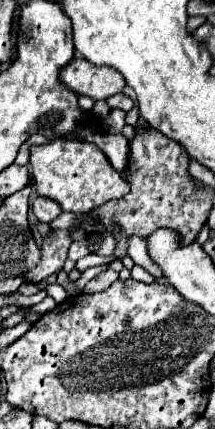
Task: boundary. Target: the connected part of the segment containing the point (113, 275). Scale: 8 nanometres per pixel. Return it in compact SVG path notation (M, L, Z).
M108 268L108 270L100 272L98 276L94 276L94 278L84 286L84 290L82 290L82 292L86 292L86 294L102 292L102 290L110 288L110 284L112 284L114 280L118 280L118 272L114 272L114 270L110 270L110 268Z

